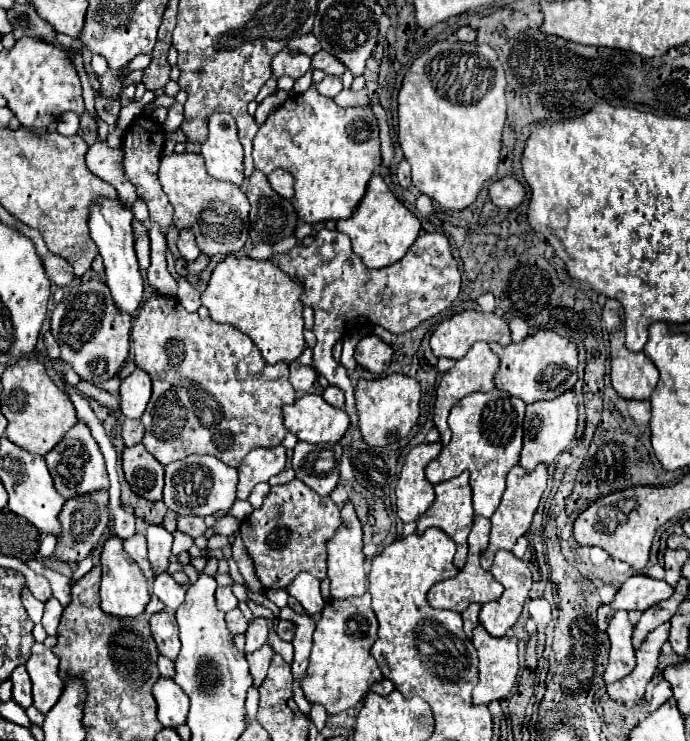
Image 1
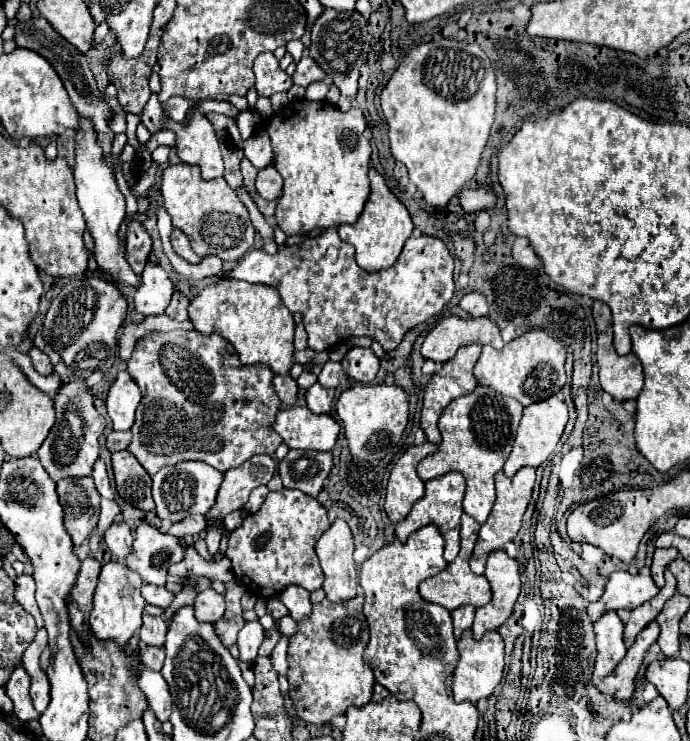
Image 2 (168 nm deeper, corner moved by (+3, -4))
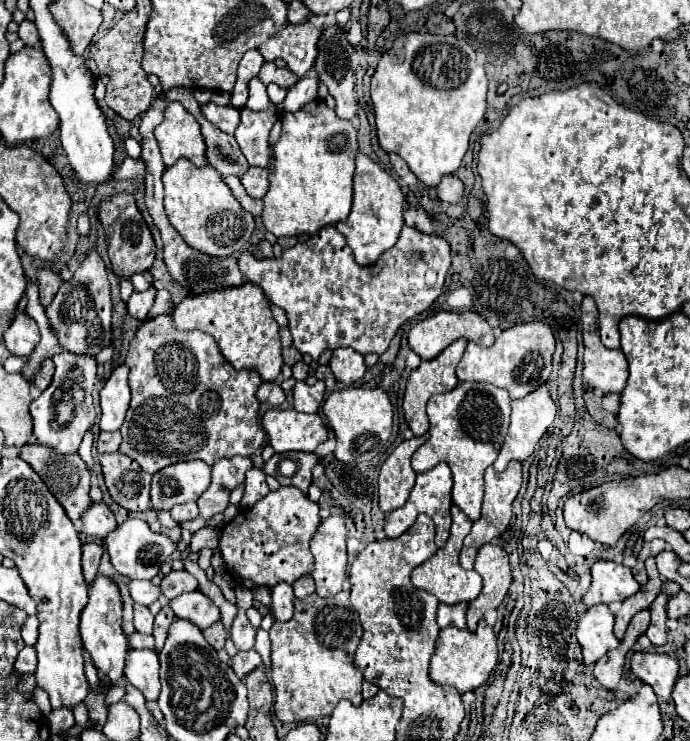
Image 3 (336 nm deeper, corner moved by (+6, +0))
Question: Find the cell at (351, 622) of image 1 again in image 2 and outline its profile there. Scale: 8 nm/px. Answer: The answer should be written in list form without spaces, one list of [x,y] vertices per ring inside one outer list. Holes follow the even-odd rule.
[[[357,595],[345,603],[323,599],[313,605],[309,619],[297,623],[295,635],[289,637],[289,697],[297,717],[305,723],[323,725],[331,717],[343,715],[347,707],[363,707],[371,701],[373,671],[363,661],[363,649],[369,643],[369,627],[363,615],[363,597]]]

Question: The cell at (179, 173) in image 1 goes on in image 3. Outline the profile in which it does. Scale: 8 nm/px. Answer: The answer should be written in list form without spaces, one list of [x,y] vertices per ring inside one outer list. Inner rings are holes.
[[[182,157],[164,171],[162,183],[166,215],[192,249],[212,257],[234,257],[244,249],[254,231],[254,217],[242,209],[214,167],[196,167]]]

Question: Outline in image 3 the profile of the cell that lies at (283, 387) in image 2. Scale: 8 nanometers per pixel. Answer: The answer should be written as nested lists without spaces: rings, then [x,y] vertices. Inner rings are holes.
[[[264,381],[264,383],[258,387],[256,395],[258,395],[258,399],[260,399],[262,403],[268,403],[268,405],[272,405],[272,407],[278,407],[278,405],[282,405],[282,403],[286,401],[286,393],[284,393],[284,389],[280,387],[278,381]]]

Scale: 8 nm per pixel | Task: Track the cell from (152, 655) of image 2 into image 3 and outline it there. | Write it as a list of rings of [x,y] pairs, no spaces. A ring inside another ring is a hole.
[[[134,633],[130,637],[130,645],[134,649],[154,649],[154,637],[152,635],[142,635],[142,633]]]

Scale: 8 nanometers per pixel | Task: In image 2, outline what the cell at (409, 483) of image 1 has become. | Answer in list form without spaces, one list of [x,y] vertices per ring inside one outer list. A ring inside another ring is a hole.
[[[429,441],[423,445],[411,445],[391,469],[385,495],[385,513],[393,523],[405,519],[413,503],[423,497],[425,483],[417,477],[415,467],[423,457],[431,455],[433,451],[437,451],[437,445]]]

